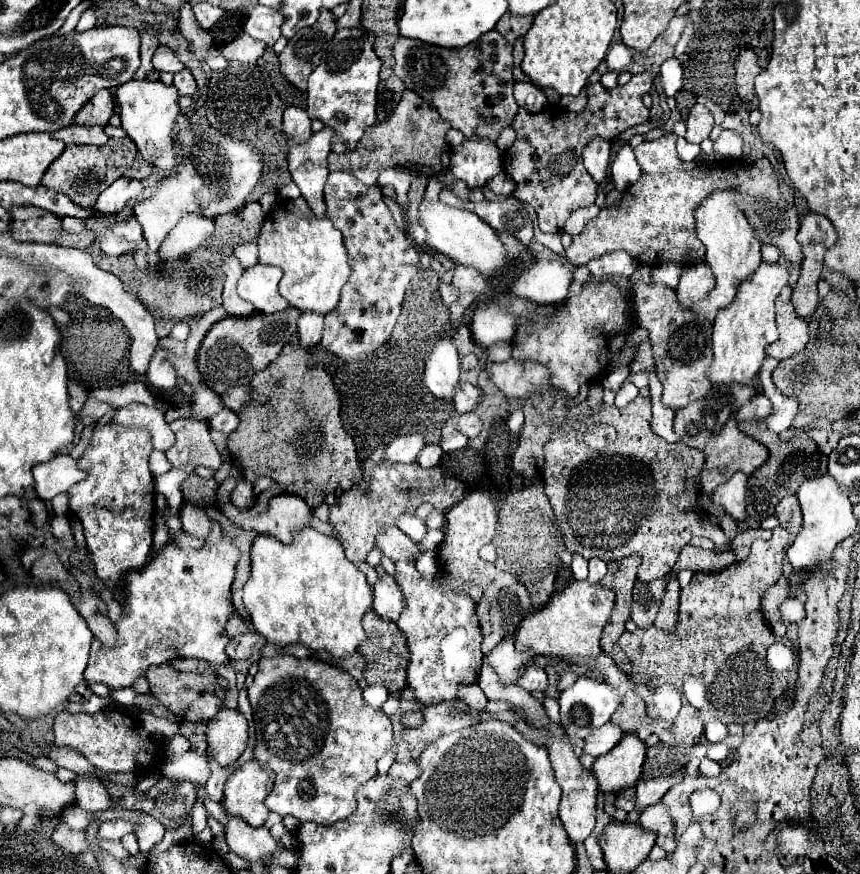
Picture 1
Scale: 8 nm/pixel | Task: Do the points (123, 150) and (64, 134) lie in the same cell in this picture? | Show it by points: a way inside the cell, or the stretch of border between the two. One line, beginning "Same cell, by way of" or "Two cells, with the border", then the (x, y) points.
Two cells, with the border (66, 145), (78, 144), (104, 146), (106, 143), (108, 143), (110, 138)

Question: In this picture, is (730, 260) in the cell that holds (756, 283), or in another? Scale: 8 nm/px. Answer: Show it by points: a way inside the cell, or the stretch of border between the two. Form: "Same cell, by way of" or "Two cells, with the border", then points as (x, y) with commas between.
Two cells, with the border (713, 323), (717, 317), (717, 312), (721, 308), (728, 306), (730, 301), (735, 299), (739, 284), (755, 272), (758, 265), (762, 262)

